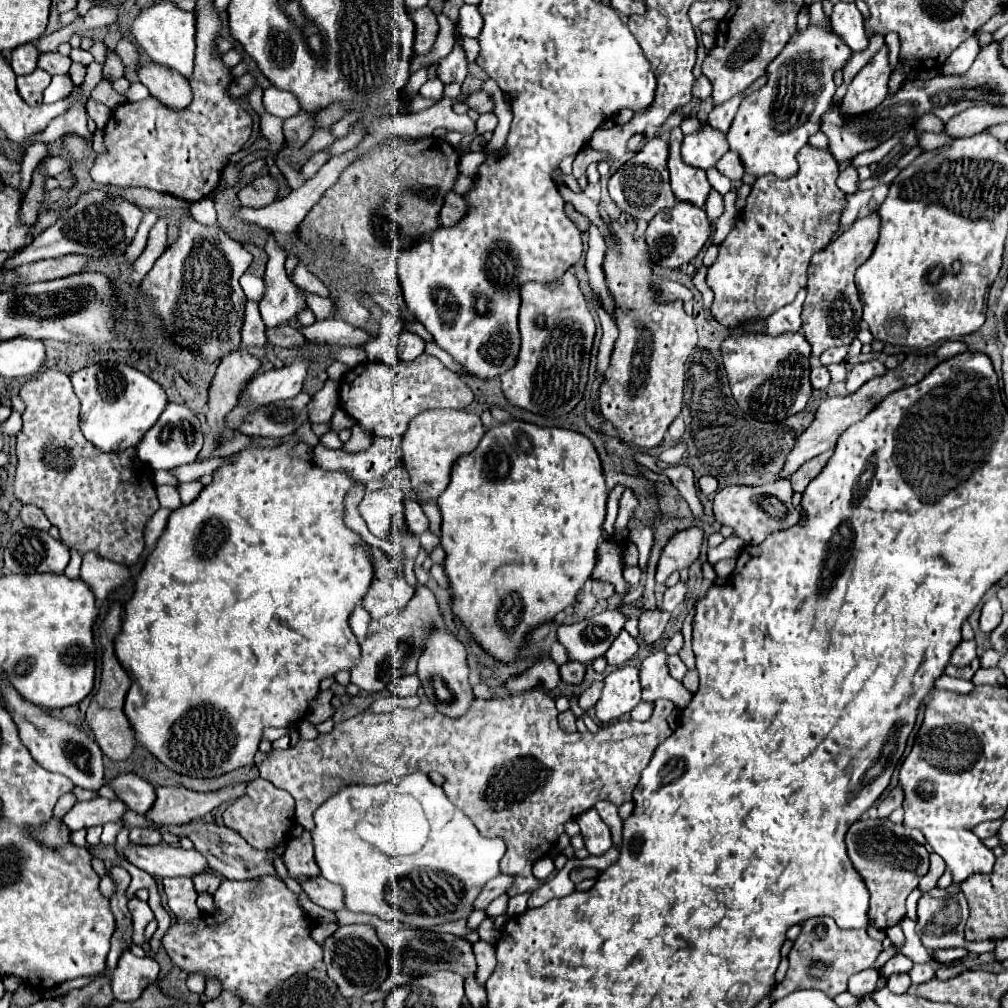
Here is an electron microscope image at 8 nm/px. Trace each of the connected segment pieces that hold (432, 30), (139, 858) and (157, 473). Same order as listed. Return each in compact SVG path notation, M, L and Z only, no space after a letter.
M425 6L421 10L413 10L409 16L415 22L415 46L413 46L413 52L421 54L421 52L431 50L431 46L433 46L433 42L437 38L437 32L439 32L439 24L437 24L435 14L431 12L431 8Z
M129 844L125 848L125 860L133 866L145 870L153 878L165 876L193 876L199 870L209 870L203 854L193 850L183 850L181 846L157 844L157 846L137 846Z
M155 470L153 475L155 485L174 485L178 486L178 480L167 470Z

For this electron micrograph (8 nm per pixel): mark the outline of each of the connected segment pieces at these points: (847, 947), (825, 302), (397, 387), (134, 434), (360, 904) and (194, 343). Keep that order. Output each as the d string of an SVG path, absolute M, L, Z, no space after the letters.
M829 916L809 918L803 922L801 934L789 952L789 970L785 974L785 980L777 984L771 998L773 1000L783 998L801 988L815 988L815 990L825 992L829 998L833 998L835 994L847 990L849 976L865 968L871 968L881 950L883 950L881 942L873 940L865 928L843 930Z
M871 210L865 216L857 218L849 230L829 242L825 250L813 254L809 264L807 298L801 312L803 334L811 344L811 358L819 358L831 346L851 344L857 336L857 326L861 324L861 300L853 276L855 270L871 256L879 236L879 224L879 212Z
M421 354L413 362L389 366L385 362L367 362L349 370L339 388L343 410L353 416L373 436L401 436L411 418L431 408L465 410L473 402L471 388L435 356Z
M91 364L73 372L71 382L81 400L83 436L105 452L119 452L129 446L137 446L167 406L163 386L127 364Z
M413 772L401 778L393 778L375 786L367 786L367 784L355 784L349 788L343 788L337 796L331 796L327 802L323 802L317 812L315 812L315 830L313 834L313 846L315 846L315 860L321 868L321 876L327 878L329 882L339 884L345 890L345 906L353 912L367 912L367 914L375 914L383 920L391 920L391 922L403 922L407 926L417 926L417 928L431 928L431 926L439 926L443 922L453 922L453 920L461 920L461 918L469 918L469 914L475 910L475 898L481 892L481 888L495 876L501 874L499 870L499 862L505 854L505 840L495 836L495 838L487 838L483 834L479 834L479 830L475 828L475 824L457 808L453 806L443 788L435 786L425 772Z
M189 204L181 214L179 238L147 272L141 288L151 296L153 310L161 316L171 338L191 350L201 350L201 360L221 360L239 348L245 294L239 278L249 268L251 254L235 242L221 224L205 226L191 216Z

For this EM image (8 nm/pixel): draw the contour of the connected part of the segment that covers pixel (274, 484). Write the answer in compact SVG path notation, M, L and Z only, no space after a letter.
M283 442L283 444L277 444L277 446L273 446L273 448L251 444L251 446L243 448L241 452L229 456L229 462L225 462L223 466L219 466L219 468L213 472L213 482L201 490L201 494L195 498L193 504L185 504L185 506L181 506L181 508L177 508L177 510L171 512L165 532L163 532L161 538L157 540L155 550L149 554L149 558L147 558L147 562L145 562L145 568L143 568L143 572L141 572L139 578L137 578L135 594L133 594L133 598L131 598L131 600L127 602L127 606L125 606L125 620L123 620L123 626L121 626L121 634L119 634L117 642L115 642L115 654L117 654L119 662L121 662L121 666L127 670L127 674L129 674L131 678L135 678L135 682L137 682L137 686L139 686L139 694L133 694L133 688L129 690L127 702L125 702L125 714L127 714L127 718L129 718L133 730L135 730L137 742L139 742L143 748L151 750L151 754L157 756L167 768L171 768L171 770L175 770L175 772L179 772L179 774L189 774L189 776L197 776L197 778L215 778L215 776L221 776L221 774L225 774L225 772L231 772L231 770L235 770L235 768L239 768L239 766L251 764L251 762L253 762L253 756L255 756L255 752L257 752L257 746L259 746L263 728L267 728L267 726L271 726L271 728L287 728L287 726L293 726L295 722L299 722L301 718L305 718L305 716L307 716L307 710L309 710L309 702L313 702L315 696L319 694L319 684L321 684L321 680L333 678L333 676L335 676L337 672L341 672L341 670L353 670L353 668L359 664L359 660L361 660L361 646L359 646L359 642L357 642L357 636L351 632L349 618L351 618L353 608L363 600L363 596L365 596L365 594L369 592L369 588L371 588L371 582L373 582L373 560L371 560L371 554L369 554L369 552L371 552L371 546L369 546L357 532L353 532L351 528L345 526L345 504L343 504L343 502L345 502L345 496L357 486L357 480L353 480L353 476L351 476L349 472L345 472L345 470L327 472L327 470L323 470L323 468L317 468L317 464L315 464L313 460L305 460L305 458L293 456L295 446L297 446L297 442Z

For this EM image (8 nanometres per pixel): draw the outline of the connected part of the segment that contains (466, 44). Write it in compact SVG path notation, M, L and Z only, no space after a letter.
M463 38L463 50L467 54L467 62L475 62L477 54L479 54L479 46L477 46L477 40L475 38Z

